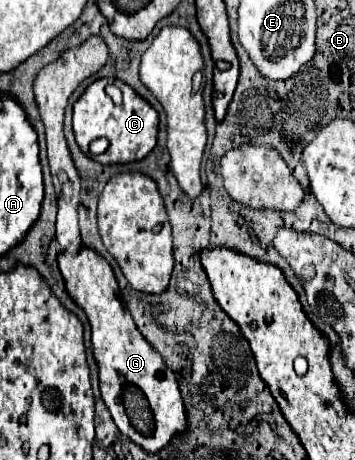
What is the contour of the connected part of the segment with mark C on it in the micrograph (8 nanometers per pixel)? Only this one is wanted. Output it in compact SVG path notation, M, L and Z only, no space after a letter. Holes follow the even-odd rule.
M101 78L95 80L83 94L81 98L75 102L73 106L73 132L75 132L75 140L79 144L79 148L91 156L95 162L101 164L125 164L125 162L135 162L135 160L143 160L157 144L157 126L159 126L159 116L157 112L151 108L151 104L147 100L143 100L137 92L133 92L131 86L127 86L121 80L115 80L115 84L119 86L119 90L123 92L123 104L117 106L113 104L113 100L105 94L105 86L111 84L111 78ZM95 138L109 138L111 146L107 152L93 156L89 152L89 142Z

